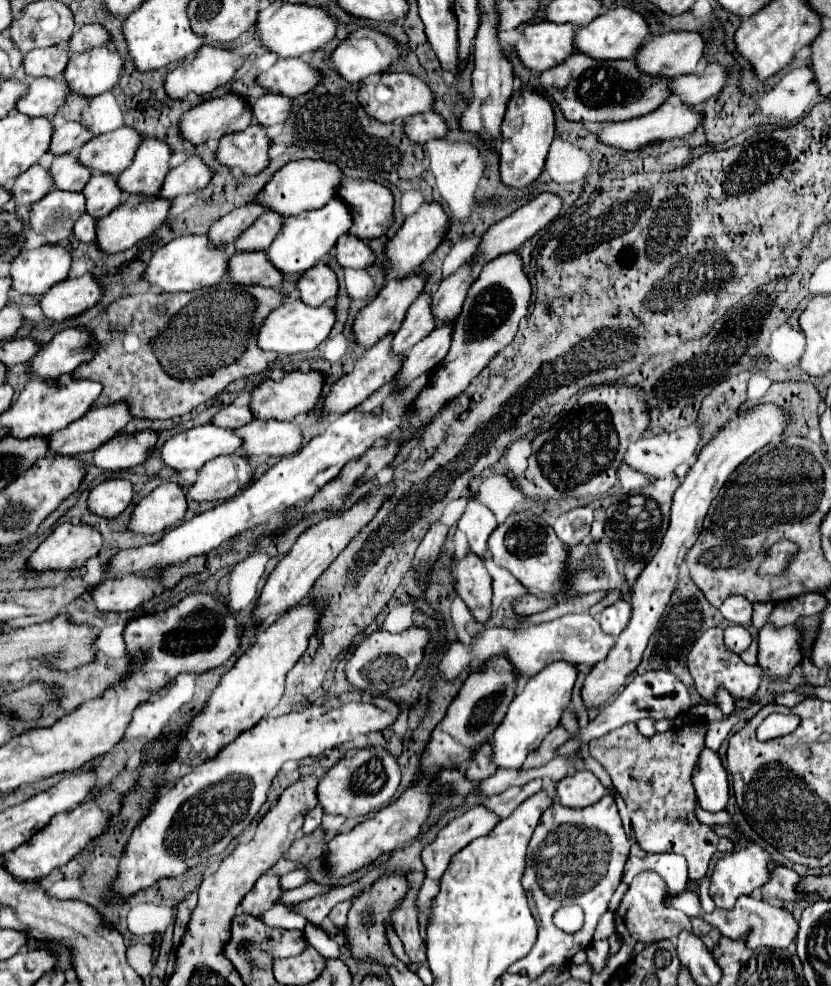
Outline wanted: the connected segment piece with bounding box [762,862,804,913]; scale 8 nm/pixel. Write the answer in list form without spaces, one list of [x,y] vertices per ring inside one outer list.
[[[776,862],[770,866],[770,878],[762,886],[762,896],[764,900],[786,902],[786,908],[792,913],[798,902],[804,902],[804,898],[796,892],[798,882],[800,876],[794,870],[788,870],[786,866]]]

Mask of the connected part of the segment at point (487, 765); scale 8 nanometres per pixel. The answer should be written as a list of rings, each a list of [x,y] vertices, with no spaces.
[[[484,744],[484,746],[476,752],[474,760],[468,764],[468,768],[466,768],[466,778],[468,778],[470,782],[476,782],[476,780],[482,782],[484,778],[492,776],[496,770],[498,770],[498,766],[496,766],[496,762],[492,760],[492,746],[490,746],[490,744]]]

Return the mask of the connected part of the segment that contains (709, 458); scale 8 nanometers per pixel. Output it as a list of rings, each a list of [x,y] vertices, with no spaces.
[[[774,404],[754,406],[746,414],[740,414],[734,420],[730,420],[702,448],[696,464],[690,468],[690,472],[686,474],[686,478],[682,480],[682,484],[674,492],[672,510],[670,510],[670,526],[668,526],[666,536],[664,536],[664,540],[660,544],[660,550],[648,562],[648,566],[640,574],[640,580],[636,580],[636,584],[634,584],[632,620],[630,620],[628,628],[616,638],[616,644],[614,644],[612,652],[606,656],[606,660],[594,664],[590,668],[586,680],[584,680],[580,696],[582,696],[582,702],[584,702],[586,710],[600,708],[600,704],[606,704],[608,698],[614,696],[618,692],[618,688],[622,688],[626,684],[626,678],[636,670],[636,666],[642,660],[644,648],[648,644],[648,638],[656,630],[656,626],[660,622],[660,616],[662,616],[662,612],[664,612],[664,608],[666,608],[672,592],[676,590],[678,572],[680,572],[680,566],[682,566],[682,562],[686,558],[686,550],[692,548],[694,542],[698,540],[704,516],[706,516],[712,500],[716,498],[718,490],[724,486],[724,482],[728,480],[728,476],[748,456],[752,456],[758,448],[766,446],[768,442],[772,442],[772,438],[776,438],[776,436],[782,434],[786,420],[788,420],[788,414],[784,410],[780,410],[780,408],[776,408]]]

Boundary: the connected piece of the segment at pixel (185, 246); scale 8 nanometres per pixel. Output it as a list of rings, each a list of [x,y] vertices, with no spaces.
[[[208,234],[180,236],[154,252],[144,280],[150,286],[160,286],[164,292],[194,292],[218,284],[228,274],[228,260],[226,244],[212,244]]]

